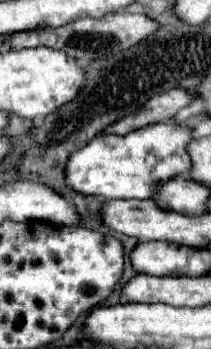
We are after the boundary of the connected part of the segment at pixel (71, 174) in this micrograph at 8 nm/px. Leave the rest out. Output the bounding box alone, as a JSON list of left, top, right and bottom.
[65,121,191,199]

